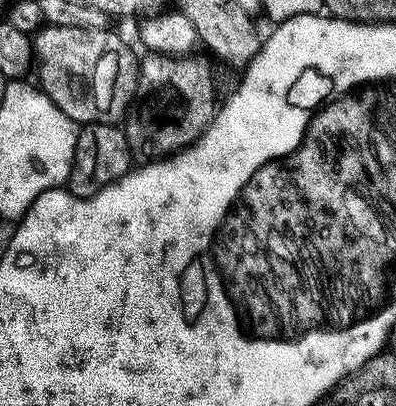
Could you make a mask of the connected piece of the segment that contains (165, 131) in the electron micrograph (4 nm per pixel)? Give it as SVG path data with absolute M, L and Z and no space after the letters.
M146 53L139 62L137 97L133 99L123 119L129 153L137 160L164 160L193 144L213 120L213 78L197 56L169 57L166 54Z

